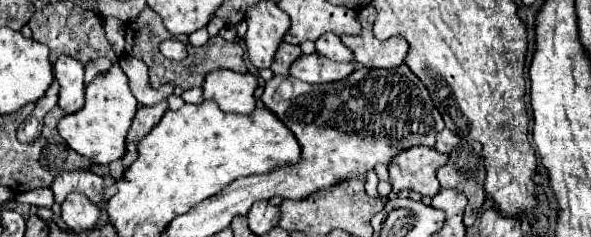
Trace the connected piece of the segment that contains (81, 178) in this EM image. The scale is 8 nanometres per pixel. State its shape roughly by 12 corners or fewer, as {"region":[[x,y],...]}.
{"region":[[61,171],[51,189],[57,203],[75,191],[103,201],[103,177],[91,171]]}

